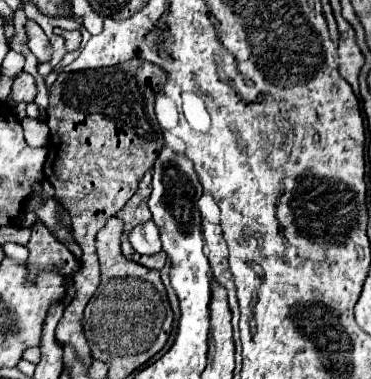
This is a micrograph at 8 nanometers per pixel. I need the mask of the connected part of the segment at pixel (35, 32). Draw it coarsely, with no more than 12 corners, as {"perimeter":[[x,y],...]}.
{"perimeter":[[27,21],[29,49],[43,63],[51,59],[47,35]]}

